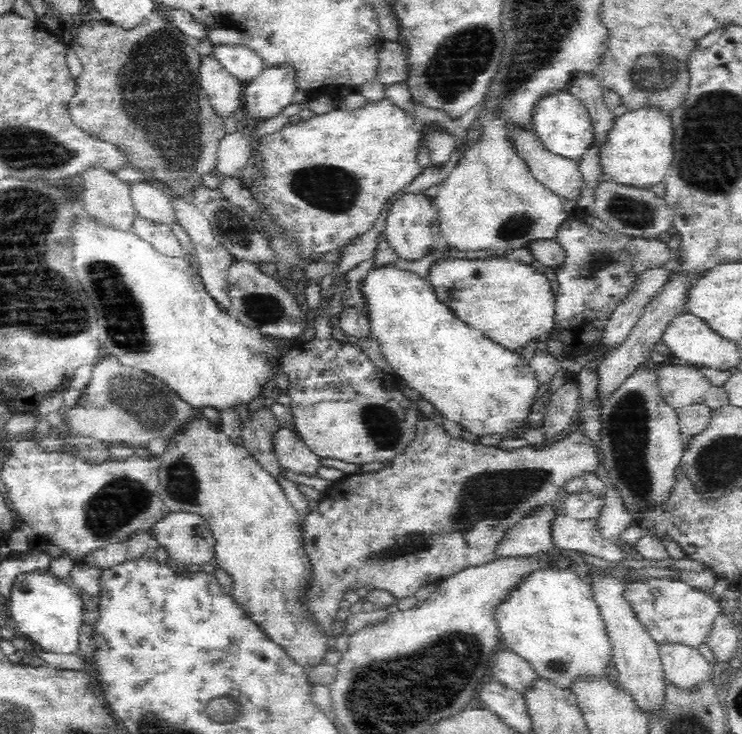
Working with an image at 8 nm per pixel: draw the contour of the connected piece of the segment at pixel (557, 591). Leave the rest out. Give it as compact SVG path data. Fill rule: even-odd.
M570 568L563 571L562 569L548 569L545 571L538 571L536 574L530 576L518 591L512 592L509 596L509 601L501 604L497 608L497 621L499 624L499 631L501 634L502 647L510 649L510 651L516 653L520 658L524 659L527 664L534 670L534 673L539 676L540 679L548 681L548 683L564 690L573 690L573 684L576 681L595 681L596 679L606 679L608 672L613 668L613 648L611 640L604 622L600 607L596 600L594 600L593 587L583 571Z

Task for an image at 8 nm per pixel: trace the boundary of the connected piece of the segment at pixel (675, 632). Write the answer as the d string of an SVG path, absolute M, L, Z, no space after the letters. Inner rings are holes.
M647 577L645 580L625 582L620 597L628 603L636 620L648 631L650 638L658 645L684 645L700 648L707 644L714 621L720 614L719 600L683 580Z

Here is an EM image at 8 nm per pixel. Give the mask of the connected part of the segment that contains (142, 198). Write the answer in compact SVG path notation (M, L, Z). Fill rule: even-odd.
M141 180L139 182L135 182L130 186L130 188L131 197L140 218L144 219L144 221L151 225L164 225L166 227L170 227L172 230L178 225L182 227L177 219L173 203L168 199L168 196L163 193L160 186L153 185L152 183L146 182L146 180Z

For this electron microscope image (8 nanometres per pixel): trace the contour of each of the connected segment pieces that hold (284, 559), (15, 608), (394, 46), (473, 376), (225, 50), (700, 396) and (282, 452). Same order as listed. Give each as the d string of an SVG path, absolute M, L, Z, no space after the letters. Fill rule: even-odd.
M205 418L191 420L180 434L167 440L167 447L161 458L156 492L171 511L201 516L211 527L215 538L213 556L216 557L217 566L230 575L230 593L233 597L250 612L250 618L256 620L299 666L310 669L324 664L324 656L333 649L333 638L329 629L321 625L307 604L314 567L306 552L299 513L285 497L275 477L256 464L244 447L234 445Z
M48 571L18 574L12 582L5 615L16 620L17 635L39 644L44 651L72 653L78 648L78 628L82 626L82 601L66 580Z
M385 40L379 57L378 81L387 87L407 82L407 50L400 40Z
M394 264L379 269L372 268L367 274L361 292L365 298L365 306L367 308L367 315L369 316L369 325L372 330L372 336L377 338L381 353L390 367L393 367L396 374L406 380L408 386L416 389L420 394L420 398L428 401L434 407L435 411L442 415L444 421L457 423L462 431L470 432L479 438L483 436L508 436L508 434L518 434L518 432L528 432L534 430L534 425L530 423L532 418L532 410L536 407L536 396L542 384L536 378L536 372L530 366L526 358L522 357L520 352L512 351L497 342L494 342L490 337L476 328L468 326L464 321L458 320L458 317L446 306L442 304L436 295L432 292L432 287L426 281L426 278L419 277L412 271L402 271L397 269Z
M214 45L211 56L214 61L222 66L224 71L243 83L256 78L264 70L260 56L254 50L243 45Z
M682 362L664 365L659 370L659 384L662 395L674 409L705 403L711 388L704 372Z
M280 429L275 436L275 445L280 468L316 476L322 467L321 458L306 447L306 443L296 432Z

